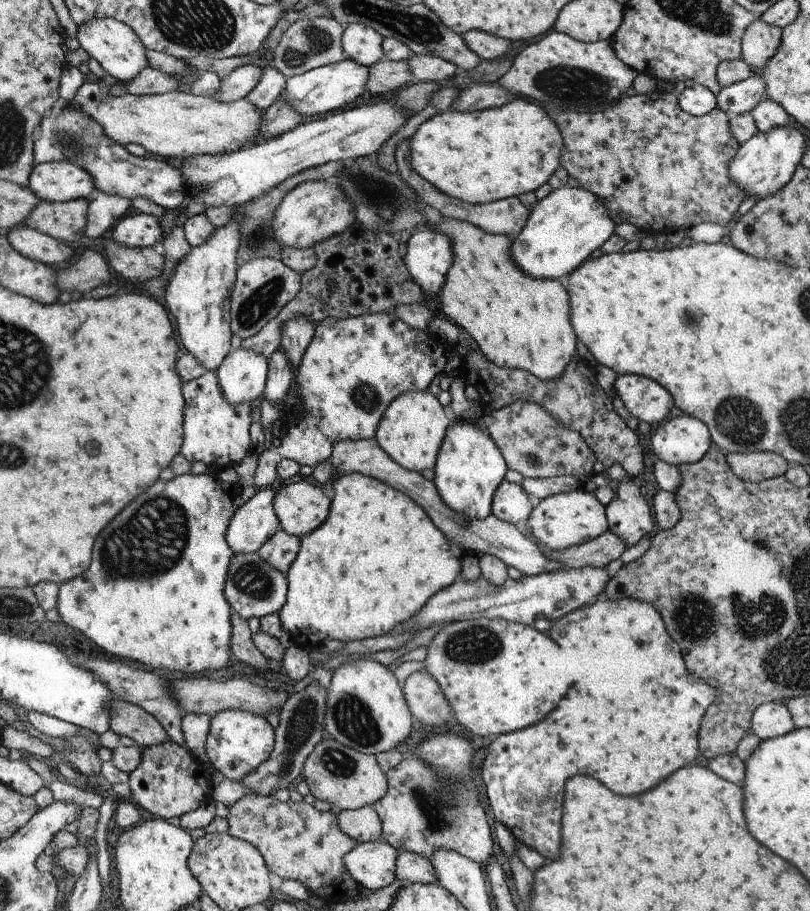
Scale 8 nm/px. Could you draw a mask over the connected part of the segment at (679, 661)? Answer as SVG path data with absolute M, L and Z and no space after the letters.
M630 597L596 599L553 621L551 627L552 638L556 646L564 648L566 668L572 668L576 682L566 684L568 688L564 690L568 696L562 698L562 706L558 706L546 720L497 737L490 744L482 765L486 796L496 819L517 841L548 860L560 854L563 794L567 778L574 774L594 776L612 792L624 796L636 796L658 786L672 772L696 760L701 720L719 693L708 684L696 686L688 682L680 648L668 636L661 614L649 602Z

